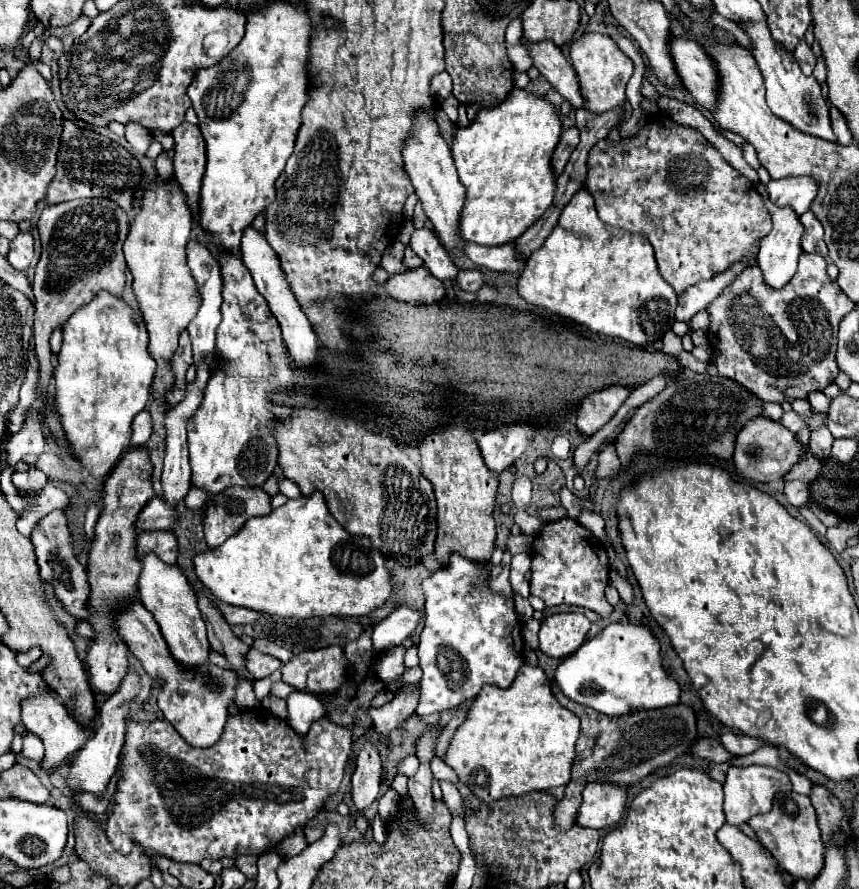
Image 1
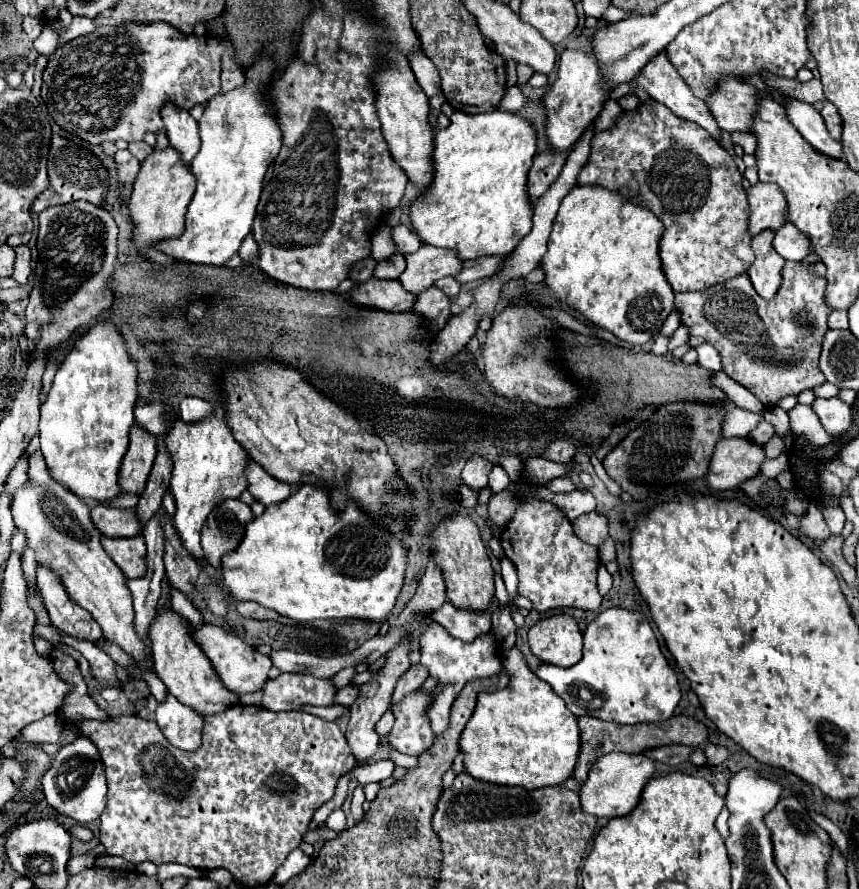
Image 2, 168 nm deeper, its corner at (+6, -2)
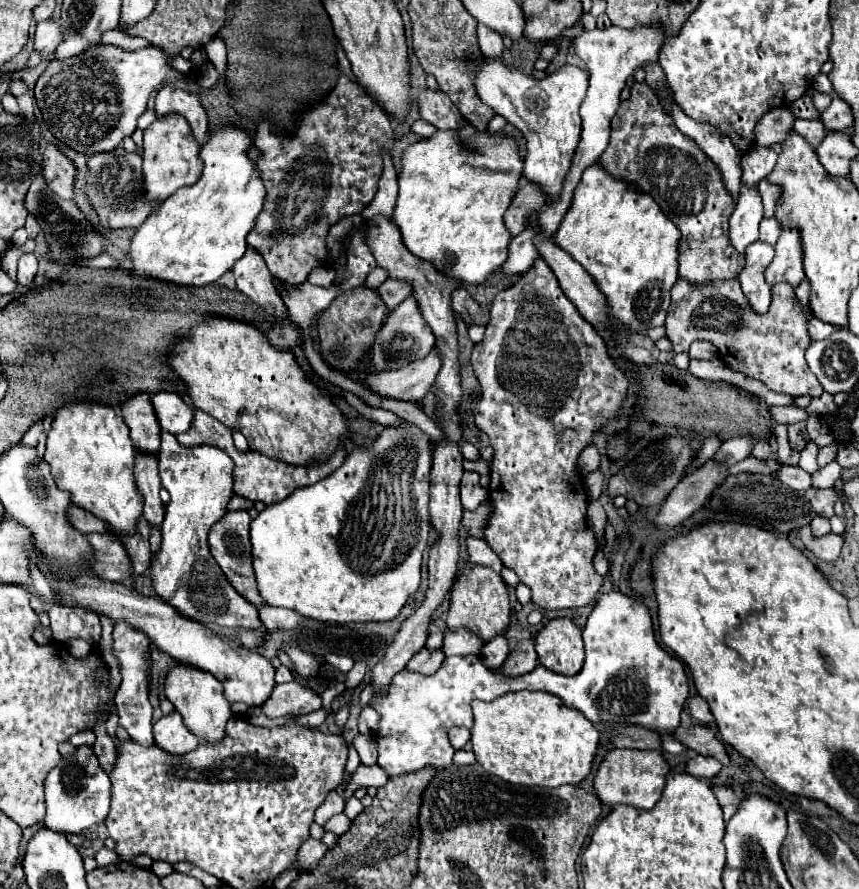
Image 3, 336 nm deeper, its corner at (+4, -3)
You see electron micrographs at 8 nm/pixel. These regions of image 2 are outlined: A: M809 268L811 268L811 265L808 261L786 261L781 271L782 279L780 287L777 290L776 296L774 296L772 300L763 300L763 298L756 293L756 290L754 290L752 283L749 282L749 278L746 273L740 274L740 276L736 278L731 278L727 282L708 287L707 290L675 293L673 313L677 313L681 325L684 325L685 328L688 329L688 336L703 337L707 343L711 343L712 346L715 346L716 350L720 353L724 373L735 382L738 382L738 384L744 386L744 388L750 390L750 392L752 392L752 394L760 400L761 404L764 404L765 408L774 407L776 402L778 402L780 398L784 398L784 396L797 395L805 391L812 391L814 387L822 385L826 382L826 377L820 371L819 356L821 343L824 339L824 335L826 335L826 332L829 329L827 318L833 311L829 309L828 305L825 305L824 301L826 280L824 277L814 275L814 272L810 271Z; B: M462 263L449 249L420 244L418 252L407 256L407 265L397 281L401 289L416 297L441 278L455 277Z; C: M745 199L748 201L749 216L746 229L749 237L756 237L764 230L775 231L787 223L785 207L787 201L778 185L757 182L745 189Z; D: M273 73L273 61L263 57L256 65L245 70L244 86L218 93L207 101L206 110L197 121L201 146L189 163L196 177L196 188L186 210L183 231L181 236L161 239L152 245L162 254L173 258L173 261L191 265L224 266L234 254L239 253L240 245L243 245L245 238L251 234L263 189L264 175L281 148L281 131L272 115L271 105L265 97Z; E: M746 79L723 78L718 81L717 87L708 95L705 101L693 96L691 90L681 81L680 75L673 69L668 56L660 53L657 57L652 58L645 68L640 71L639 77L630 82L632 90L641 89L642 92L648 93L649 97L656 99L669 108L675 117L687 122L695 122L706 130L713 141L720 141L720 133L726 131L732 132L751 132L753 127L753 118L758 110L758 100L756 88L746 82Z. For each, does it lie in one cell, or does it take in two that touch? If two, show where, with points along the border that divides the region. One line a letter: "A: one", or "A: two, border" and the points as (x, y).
A: one
B: one
C: one
D: one
E: two, border (705, 101), (712, 117), (723, 130)

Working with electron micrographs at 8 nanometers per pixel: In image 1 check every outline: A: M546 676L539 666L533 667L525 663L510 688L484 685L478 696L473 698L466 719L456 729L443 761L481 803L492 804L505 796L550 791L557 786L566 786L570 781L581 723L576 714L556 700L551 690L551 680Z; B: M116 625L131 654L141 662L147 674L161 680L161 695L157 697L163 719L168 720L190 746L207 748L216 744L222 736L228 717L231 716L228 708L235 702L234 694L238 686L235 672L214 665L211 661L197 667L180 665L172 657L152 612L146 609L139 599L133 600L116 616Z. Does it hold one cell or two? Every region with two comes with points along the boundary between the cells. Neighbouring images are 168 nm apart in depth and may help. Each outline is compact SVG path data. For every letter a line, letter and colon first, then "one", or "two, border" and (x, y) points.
A: one
B: one

